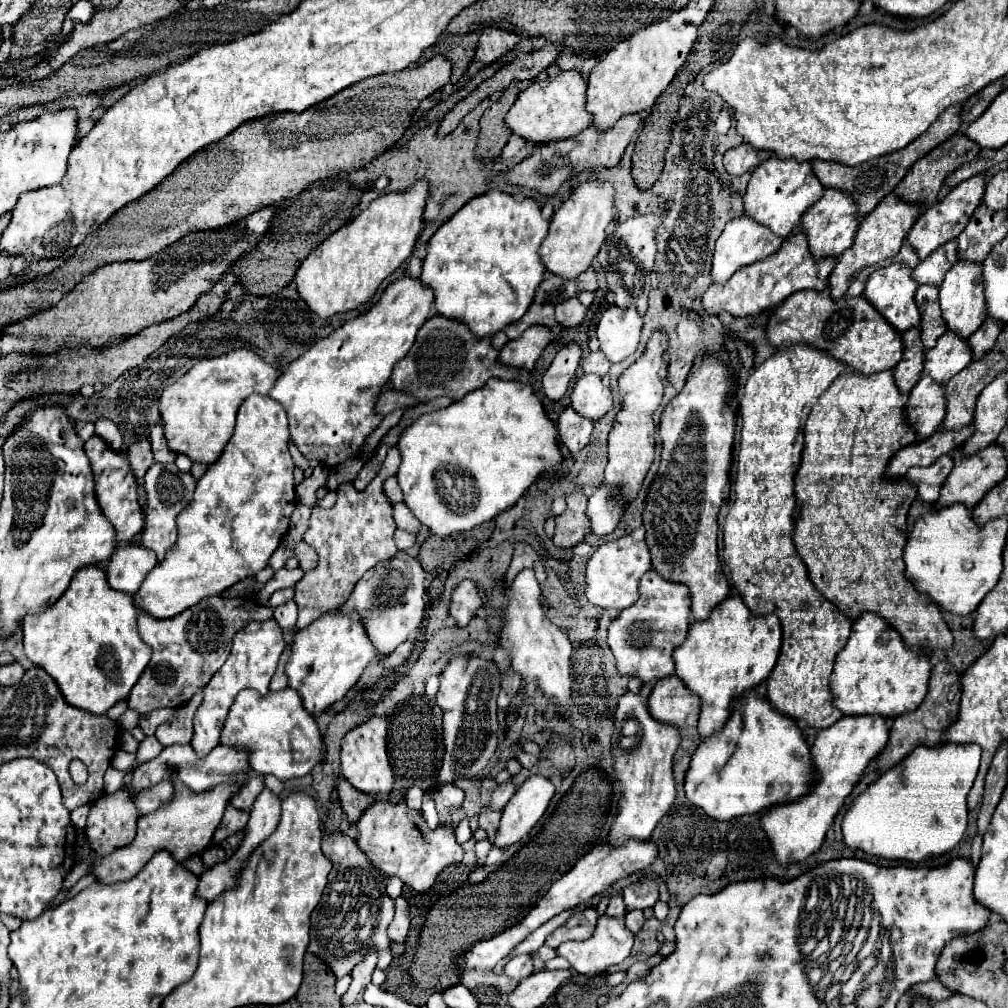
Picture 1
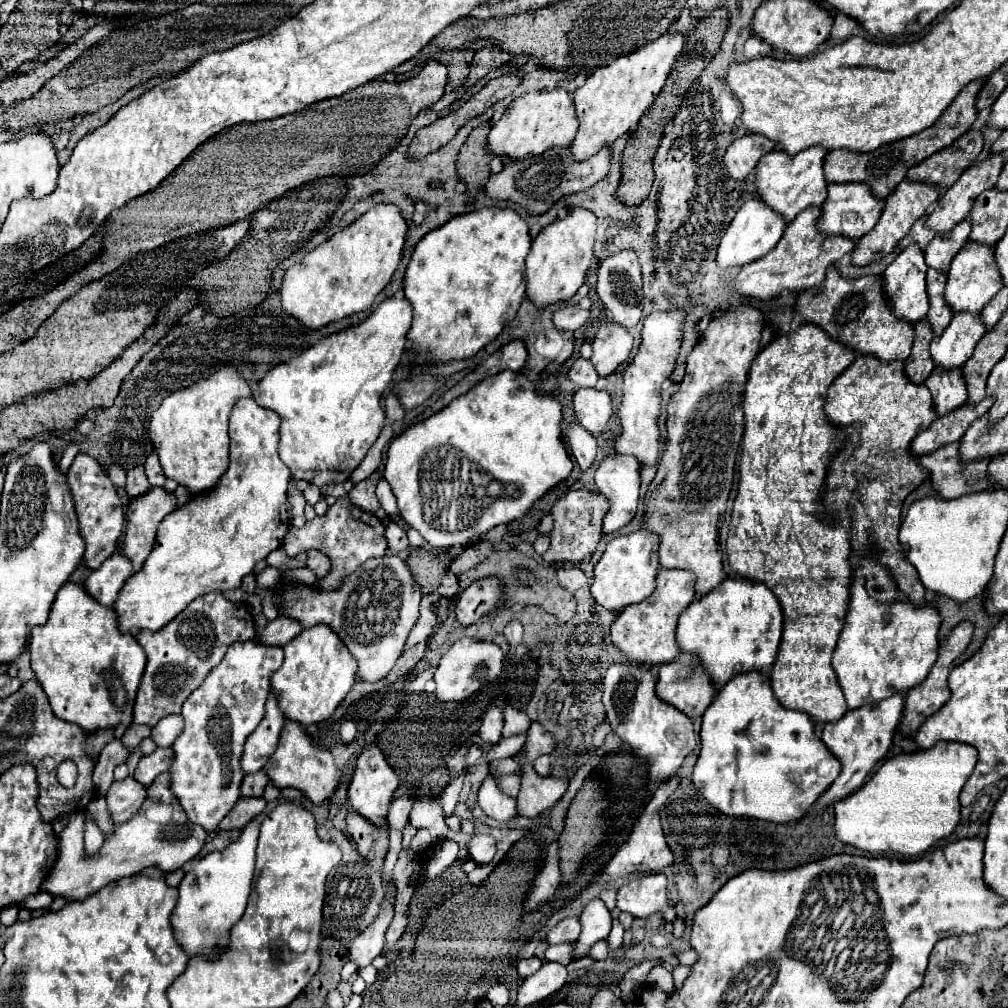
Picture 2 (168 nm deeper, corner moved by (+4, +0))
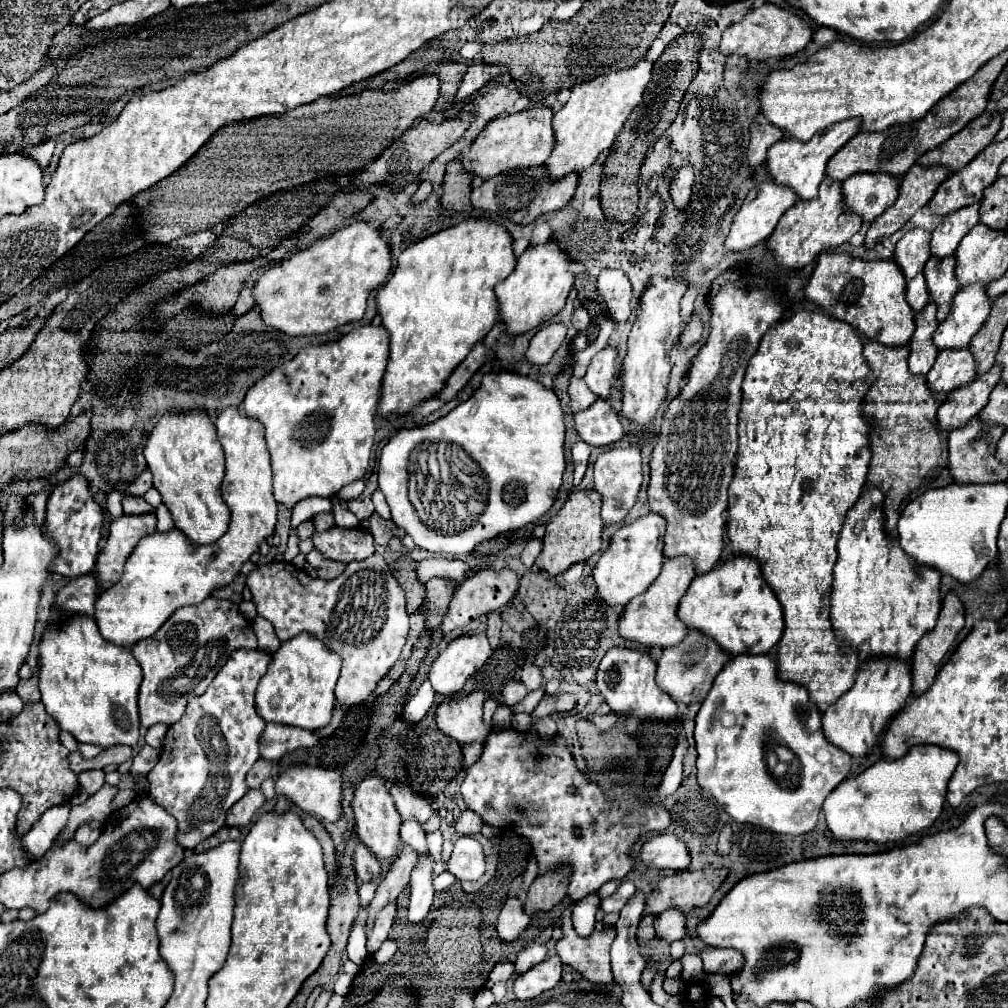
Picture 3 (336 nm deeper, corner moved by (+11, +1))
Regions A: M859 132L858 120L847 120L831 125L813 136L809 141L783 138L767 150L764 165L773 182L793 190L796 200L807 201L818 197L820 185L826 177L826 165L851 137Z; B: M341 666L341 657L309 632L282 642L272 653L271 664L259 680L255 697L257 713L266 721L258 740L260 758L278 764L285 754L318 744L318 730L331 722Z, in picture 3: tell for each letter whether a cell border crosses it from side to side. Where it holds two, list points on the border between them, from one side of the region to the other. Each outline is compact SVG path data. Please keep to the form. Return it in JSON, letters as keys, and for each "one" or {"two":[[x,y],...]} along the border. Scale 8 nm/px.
{"A":"one","B":{"two":[[266,722],[279,722],[316,733]]}}

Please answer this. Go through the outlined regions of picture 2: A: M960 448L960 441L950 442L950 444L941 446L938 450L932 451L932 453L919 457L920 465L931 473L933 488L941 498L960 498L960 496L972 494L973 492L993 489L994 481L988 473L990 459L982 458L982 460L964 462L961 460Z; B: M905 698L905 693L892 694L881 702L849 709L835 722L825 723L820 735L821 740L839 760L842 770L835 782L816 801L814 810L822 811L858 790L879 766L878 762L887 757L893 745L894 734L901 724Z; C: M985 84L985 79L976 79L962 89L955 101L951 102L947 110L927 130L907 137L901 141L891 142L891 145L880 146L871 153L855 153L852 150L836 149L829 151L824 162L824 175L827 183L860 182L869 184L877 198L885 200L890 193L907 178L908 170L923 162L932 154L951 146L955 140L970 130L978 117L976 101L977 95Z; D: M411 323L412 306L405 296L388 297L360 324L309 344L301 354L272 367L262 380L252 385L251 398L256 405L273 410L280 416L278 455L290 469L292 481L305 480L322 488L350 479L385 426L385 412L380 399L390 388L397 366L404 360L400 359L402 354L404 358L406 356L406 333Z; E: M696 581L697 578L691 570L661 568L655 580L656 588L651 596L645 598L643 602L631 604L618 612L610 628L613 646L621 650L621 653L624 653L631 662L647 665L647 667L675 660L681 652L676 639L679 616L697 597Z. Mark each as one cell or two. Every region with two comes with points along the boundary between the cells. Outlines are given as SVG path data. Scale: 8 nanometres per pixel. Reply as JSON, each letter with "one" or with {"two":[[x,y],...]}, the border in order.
{"A":"one","B":"one","C":"one","D":"one","E":"one"}

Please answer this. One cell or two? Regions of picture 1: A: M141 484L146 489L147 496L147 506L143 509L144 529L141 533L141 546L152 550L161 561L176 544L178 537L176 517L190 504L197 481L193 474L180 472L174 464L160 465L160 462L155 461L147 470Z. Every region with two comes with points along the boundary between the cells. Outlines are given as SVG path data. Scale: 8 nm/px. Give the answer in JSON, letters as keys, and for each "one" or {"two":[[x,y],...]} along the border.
{"A":"one"}

